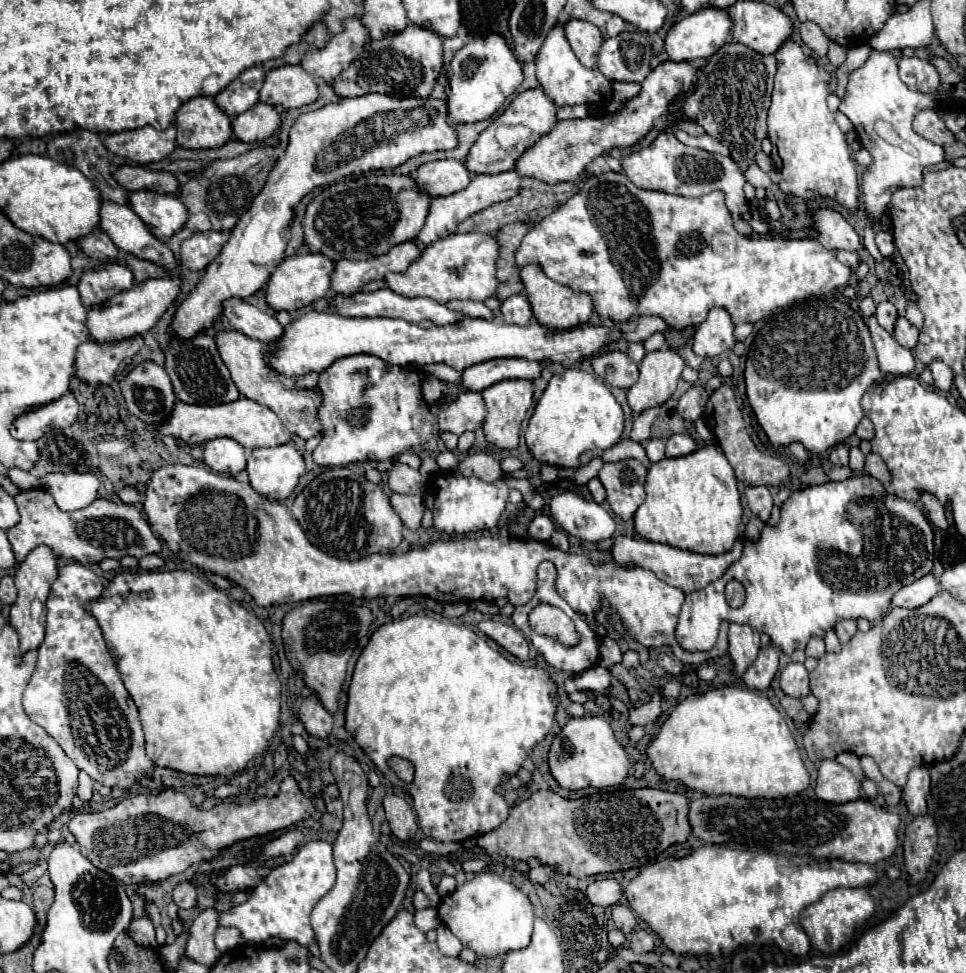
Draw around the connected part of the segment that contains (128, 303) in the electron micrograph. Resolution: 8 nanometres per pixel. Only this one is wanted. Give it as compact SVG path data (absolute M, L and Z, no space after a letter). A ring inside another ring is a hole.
M159 278L145 280L139 286L133 286L127 292L115 294L107 304L93 306L87 310L87 328L95 342L115 342L119 338L131 338L135 334L145 334L155 326L155 322L163 316L169 304L179 296L181 282L175 278Z

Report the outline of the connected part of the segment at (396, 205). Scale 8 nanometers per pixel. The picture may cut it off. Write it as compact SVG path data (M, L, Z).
M369 172L361 178L345 178L329 188L325 188L319 196L311 200L305 212L303 230L305 230L305 244L309 250L319 250L321 254L327 254L333 262L339 262L343 258L347 260L369 260L379 254L385 254L391 246L415 240L421 226L425 224L425 218L429 214L429 202L431 196L423 192L413 176L399 176L399 174L377 174Z

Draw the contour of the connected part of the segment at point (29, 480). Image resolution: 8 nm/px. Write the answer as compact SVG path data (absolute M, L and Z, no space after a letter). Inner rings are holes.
M9 468L7 476L19 490L31 490L31 488L39 486L39 480L33 474L29 474L29 472L21 470L21 468Z

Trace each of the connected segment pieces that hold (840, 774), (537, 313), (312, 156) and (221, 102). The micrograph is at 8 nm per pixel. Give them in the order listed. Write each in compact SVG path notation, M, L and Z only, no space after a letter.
M823 760L817 772L817 784L815 784L815 796L819 800L839 804L839 802L851 802L859 798L861 784L857 778L841 766L837 760Z
M525 266L525 268L521 268L519 276L521 276L523 288L525 288L525 296L527 296L529 304L531 304L531 310L533 310L533 318L541 326L545 326L549 330L571 330L575 326L585 324L591 318L591 314L593 314L593 300L591 300L589 294L573 292L571 288L549 280L541 272L539 266Z
M365 94L357 98L341 98L339 102L327 104L319 110L305 112L297 118L297 122L291 126L289 132L289 146L285 154L277 160L273 170L269 172L269 178L263 186L263 190L257 194L255 202L239 218L235 228L231 230L231 238L219 252L219 256L205 268L205 274L197 288L183 300L183 304L177 308L177 314L173 318L173 330L179 334L179 338L193 338L199 334L199 330L205 330L211 326L211 322L221 314L219 306L227 298L249 298L253 292L263 288L263 284L269 280L271 272L283 262L285 248L289 242L289 224L293 220L293 210L301 202L305 194L309 194L317 186L331 184L343 176L349 174L363 174L369 170L387 170L397 168L409 158L415 158L423 152L435 152L435 150L453 150L459 144L457 140L457 128L449 126L447 122L447 102L435 100L435 98L395 98L389 94Z
M261 66L247 68L239 78L235 78L223 92L215 96L217 106L227 116L237 116L249 108L253 108L259 102L259 90L263 86L265 72Z

